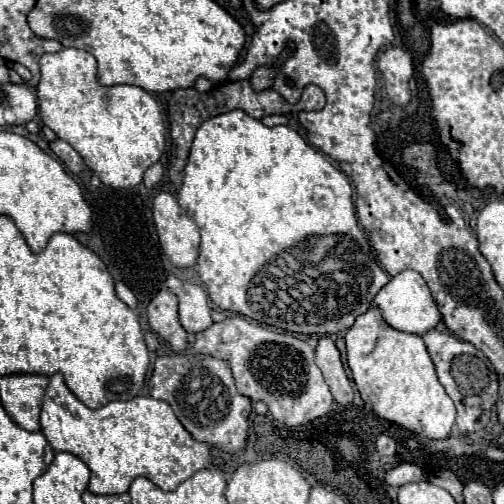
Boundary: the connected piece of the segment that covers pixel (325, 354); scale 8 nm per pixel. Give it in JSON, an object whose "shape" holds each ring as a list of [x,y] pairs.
{"shape":[[[320,337],[318,345],[316,345],[316,365],[320,367],[334,399],[340,405],[352,403],[354,391],[352,391],[352,385],[346,377],[344,365],[342,365],[342,359],[340,359],[340,351],[330,337]]]}

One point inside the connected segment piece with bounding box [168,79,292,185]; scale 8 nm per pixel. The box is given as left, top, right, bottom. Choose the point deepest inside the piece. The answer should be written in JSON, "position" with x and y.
{"position":[188,109]}

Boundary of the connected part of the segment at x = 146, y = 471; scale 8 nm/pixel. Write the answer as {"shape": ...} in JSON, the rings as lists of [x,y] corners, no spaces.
{"shape":[[[60,373],[50,377],[40,425],[56,453],[68,451],[88,465],[92,471],[88,491],[96,495],[124,493],[136,477],[150,479],[162,491],[174,491],[200,469],[224,465],[224,459],[212,453],[212,445],[196,441],[184,429],[166,401],[134,397],[130,401],[112,401],[100,409],[88,409],[66,387]]]}

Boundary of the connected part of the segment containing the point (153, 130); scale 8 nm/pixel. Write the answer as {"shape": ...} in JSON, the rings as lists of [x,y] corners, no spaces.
{"shape":[[[62,49],[58,53],[46,53],[40,57],[40,71],[42,75],[36,87],[36,95],[42,123],[48,125],[58,139],[68,141],[106,187],[130,189],[142,183],[144,171],[160,160],[166,145],[164,115],[155,97],[136,85],[102,87],[96,79],[96,59],[84,49]]]}

